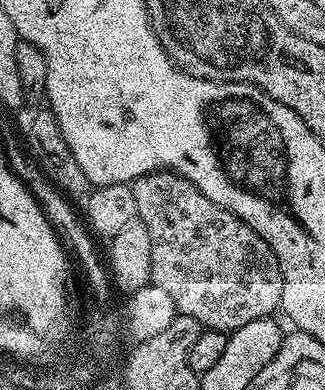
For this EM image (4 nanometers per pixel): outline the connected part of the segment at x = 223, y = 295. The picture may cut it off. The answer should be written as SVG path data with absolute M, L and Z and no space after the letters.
M152 171L149 175L138 177L130 186L134 193L136 218L140 219L142 225L146 225L146 230L150 232L151 286L166 289L166 293L170 293L170 297L173 298L179 314L194 317L194 321L198 321L201 328L209 331L231 333L237 331L242 325L250 325L250 321L269 318L273 314L272 310L275 312L279 308L282 289L284 288L284 278L280 272L276 255L272 251L272 246L266 241L262 241L262 237L258 237L258 233L254 233L254 229L250 229L250 225L246 225L246 221L242 221L238 217L234 217L234 213L214 205L214 201L210 201L210 197L203 195L190 181L186 181L180 175L170 171Z

